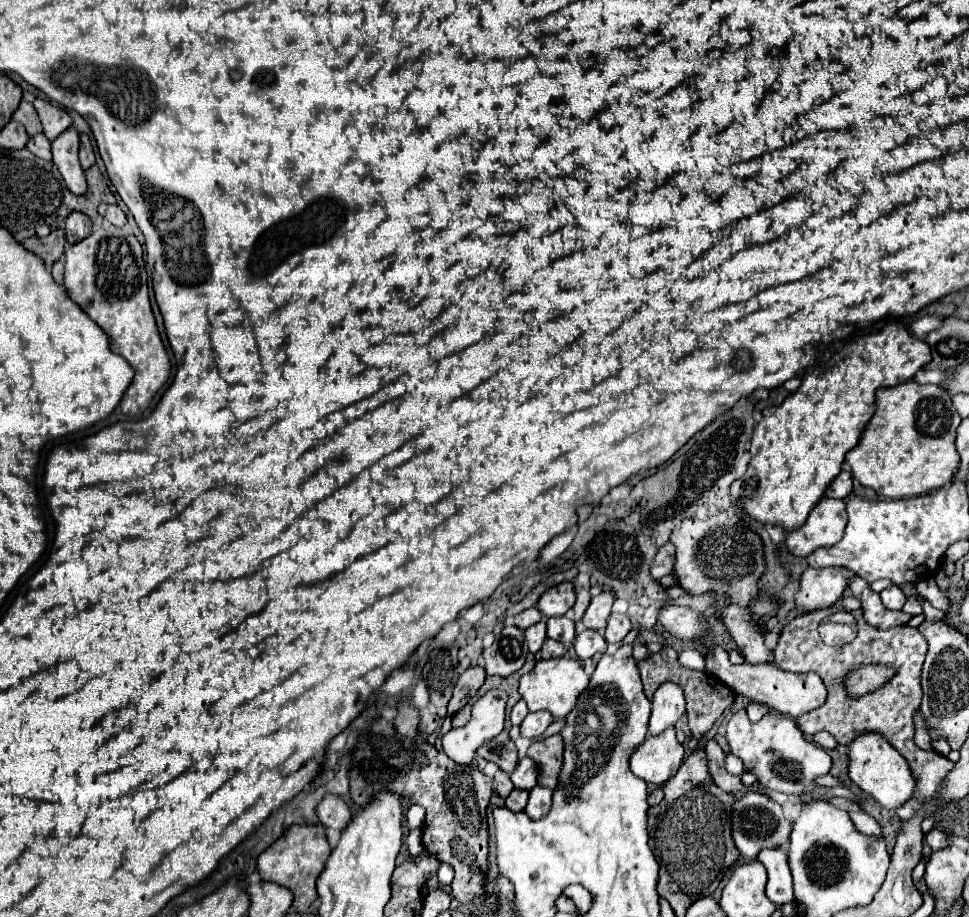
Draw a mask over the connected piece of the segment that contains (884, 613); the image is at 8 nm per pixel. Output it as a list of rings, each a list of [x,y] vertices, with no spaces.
[[[855,576],[849,584],[853,596],[861,602],[861,610],[865,614],[865,620],[873,626],[873,628],[881,628],[881,630],[889,630],[893,626],[901,626],[909,622],[909,614],[903,612],[891,612],[883,606],[881,598],[877,592],[873,592],[869,588],[869,584],[865,580],[861,580],[859,576]]]

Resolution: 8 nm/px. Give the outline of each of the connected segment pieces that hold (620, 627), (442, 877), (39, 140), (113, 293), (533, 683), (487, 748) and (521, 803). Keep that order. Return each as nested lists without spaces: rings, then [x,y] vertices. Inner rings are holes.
[[[611,614],[607,628],[605,628],[605,640],[609,644],[621,644],[623,638],[627,636],[627,632],[633,628],[633,624],[629,622],[629,618],[625,614]]]
[[[441,864],[437,878],[439,878],[439,888],[447,890],[451,886],[451,880],[453,880],[453,868],[449,864]]]
[[[37,134],[37,136],[29,138],[27,148],[29,148],[35,156],[39,156],[39,158],[43,158],[43,160],[51,160],[51,142],[47,140],[45,134]]]
[[[103,226],[103,228],[95,228],[91,236],[87,236],[85,240],[73,244],[69,250],[65,250],[65,288],[69,292],[69,296],[89,314],[89,318],[93,318],[109,336],[111,336],[111,346],[113,352],[123,356],[131,368],[135,370],[133,382],[127,388],[127,392],[121,398],[121,412],[127,414],[129,418],[141,418],[143,412],[147,410],[147,406],[151,404],[153,396],[157,394],[157,390],[167,382],[169,372],[171,372],[171,362],[167,358],[167,352],[163,350],[163,342],[151,312],[151,304],[149,304],[149,294],[147,294],[147,272],[145,272],[145,262],[143,262],[143,250],[139,240],[125,232],[123,228],[117,226]]]
[[[551,658],[551,660],[537,662],[535,668],[519,680],[519,694],[523,696],[523,700],[527,702],[531,712],[547,710],[547,712],[551,712],[553,718],[561,720],[575,708],[579,694],[587,686],[589,686],[589,676],[585,674],[583,666],[577,660],[571,660],[571,658]]]
[[[509,718],[505,720],[505,730],[493,738],[491,742],[487,742],[483,748],[477,750],[477,756],[479,758],[485,758],[489,762],[495,762],[503,772],[511,774],[513,768],[517,766],[517,748],[515,744],[509,740],[509,728],[511,728],[511,722]]]
[[[515,788],[515,790],[505,798],[505,806],[507,806],[509,810],[513,810],[513,812],[523,812],[523,810],[525,810],[525,804],[527,804],[527,794],[529,794],[529,792]]]

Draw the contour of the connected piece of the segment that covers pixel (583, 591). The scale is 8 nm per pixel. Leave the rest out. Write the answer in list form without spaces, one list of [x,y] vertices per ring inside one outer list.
[[[581,570],[579,576],[573,580],[573,584],[575,584],[575,594],[577,594],[573,612],[575,612],[575,622],[579,622],[589,606],[589,574],[585,570]]]

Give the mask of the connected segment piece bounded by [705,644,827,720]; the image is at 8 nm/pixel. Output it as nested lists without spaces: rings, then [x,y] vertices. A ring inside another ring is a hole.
[[[713,646],[709,648],[707,656],[705,656],[705,670],[707,674],[713,674],[717,680],[721,680],[725,686],[729,686],[735,694],[743,694],[753,702],[759,702],[763,706],[773,708],[775,712],[789,716],[789,718],[797,718],[803,716],[805,712],[817,710],[821,704],[825,704],[825,696],[827,696],[827,688],[821,682],[821,678],[813,672],[807,674],[791,674],[791,672],[783,672],[779,670],[775,664],[741,664],[741,666],[733,666],[729,662],[729,654],[721,648],[721,646]]]

